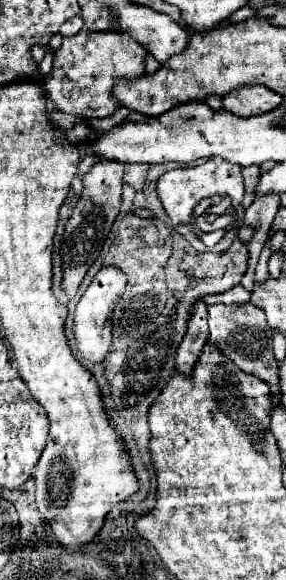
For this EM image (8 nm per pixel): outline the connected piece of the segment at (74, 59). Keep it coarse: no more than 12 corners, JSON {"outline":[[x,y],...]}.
{"outline":[[127,34],[63,38],[45,78],[53,110],[105,118],[113,86],[145,72]]}

